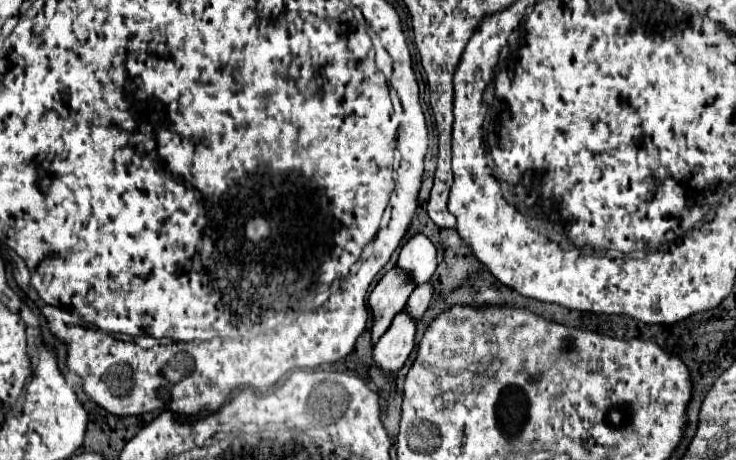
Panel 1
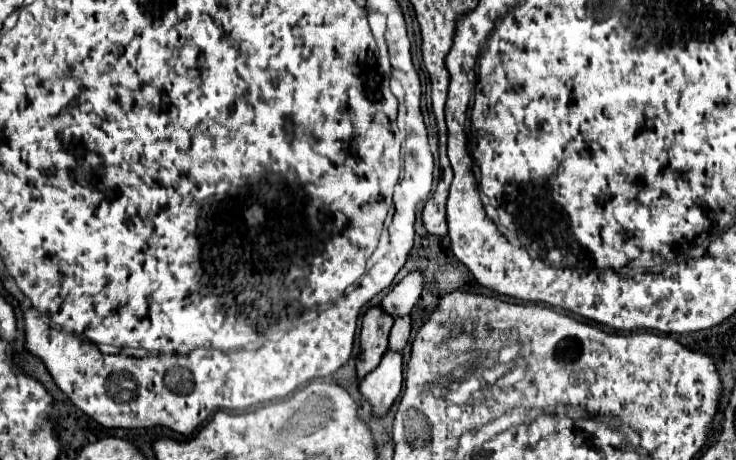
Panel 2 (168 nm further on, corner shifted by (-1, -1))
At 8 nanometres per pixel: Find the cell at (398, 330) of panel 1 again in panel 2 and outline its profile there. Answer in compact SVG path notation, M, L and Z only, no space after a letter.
M387 350L383 354L383 362L367 374L361 382L359 392L371 404L371 412L375 418L383 418L395 398L401 392L403 382L403 356L401 352Z

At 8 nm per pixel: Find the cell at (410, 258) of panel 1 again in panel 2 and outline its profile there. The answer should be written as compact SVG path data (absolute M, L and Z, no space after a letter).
M419 270L407 274L403 282L399 282L381 302L383 312L387 312L393 318L403 318L409 316L417 298L421 296L423 290L423 274Z

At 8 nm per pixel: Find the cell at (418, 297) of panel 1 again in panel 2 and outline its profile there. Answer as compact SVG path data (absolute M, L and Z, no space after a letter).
M399 318L399 322L393 324L391 334L389 334L389 348L395 352L401 352L409 340L411 334L411 318Z

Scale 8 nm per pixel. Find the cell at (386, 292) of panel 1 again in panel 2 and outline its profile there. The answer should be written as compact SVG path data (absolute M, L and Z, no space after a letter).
M379 306L377 308L369 308L365 318L363 318L363 326L361 326L361 334L359 334L359 356L357 356L357 380L361 382L371 370L375 370L387 350L387 338L391 332L391 318L387 318Z

